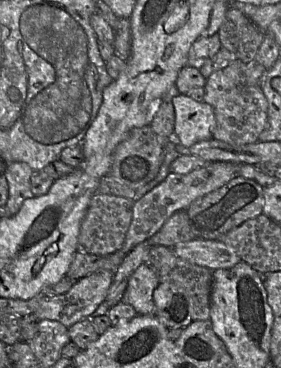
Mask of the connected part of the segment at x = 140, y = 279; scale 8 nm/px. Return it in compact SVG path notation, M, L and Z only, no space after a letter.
M143 262L130 276L120 302L131 305L137 315L154 315L153 292L159 283L156 273Z

